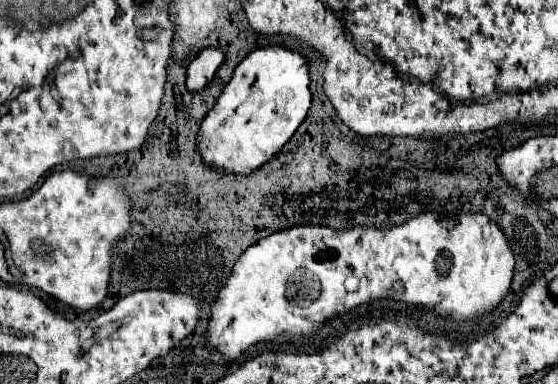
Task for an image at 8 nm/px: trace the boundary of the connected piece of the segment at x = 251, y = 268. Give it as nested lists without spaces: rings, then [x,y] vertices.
[[[419,213],[407,221],[403,221],[401,225],[393,225],[393,227],[353,227],[353,229],[333,229],[329,225],[297,225],[297,227],[289,227],[283,229],[279,233],[273,233],[261,241],[257,241],[255,245],[251,245],[249,249],[243,251],[243,255],[237,259],[237,263],[233,265],[233,273],[229,277],[229,281],[225,283],[225,287],[219,291],[217,301],[211,305],[211,321],[209,321],[209,345],[213,345],[219,353],[223,353],[227,359],[235,359],[239,357],[249,345],[255,345],[259,341],[271,341],[275,339],[279,333],[295,333],[295,335],[313,335],[327,319],[345,313],[361,303],[367,303],[371,299],[379,299],[379,297],[391,297],[397,301],[407,301],[407,303],[419,303],[419,305],[427,305],[433,307],[435,313],[439,315],[449,315],[457,321],[465,321],[465,319],[481,319],[485,313],[493,311],[503,295],[509,291],[511,279],[513,279],[513,267],[515,267],[515,257],[513,251],[509,249],[509,241],[505,237],[505,233],[497,227],[495,221],[491,221],[485,213],[461,213],[461,221],[453,221],[453,225],[443,225],[439,221],[441,217],[437,213]]]

